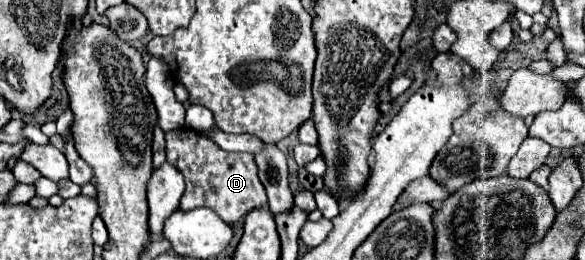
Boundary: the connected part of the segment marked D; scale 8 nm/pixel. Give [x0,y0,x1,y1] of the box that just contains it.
[165,128,267,224]

